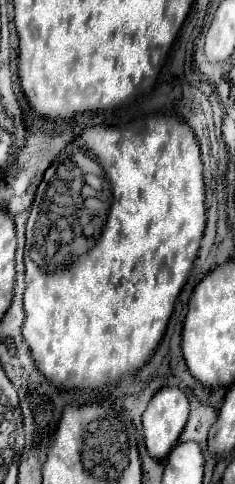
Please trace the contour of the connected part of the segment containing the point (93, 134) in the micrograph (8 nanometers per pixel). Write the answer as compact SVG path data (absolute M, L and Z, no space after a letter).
M152 116L146 120L136 120L126 130L88 128L82 136L70 142L54 160L54 170L46 170L38 194L32 204L32 212L26 226L26 248L24 248L24 264L26 264L26 290L24 290L24 310L26 318L22 324L22 336L30 346L32 358L44 378L56 386L58 390L94 390L102 386L116 386L126 374L142 368L154 350L158 348L168 320L174 312L174 302L192 270L192 264L198 256L200 240L206 226L206 206L204 206L204 180L202 180L202 160L198 140L192 128L176 118L176 116Z

